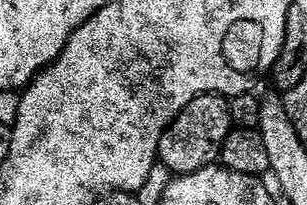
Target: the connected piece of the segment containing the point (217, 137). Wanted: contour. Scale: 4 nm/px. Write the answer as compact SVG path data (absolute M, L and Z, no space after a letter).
M215 93L191 98L189 104L185 104L175 119L168 122L161 131L158 161L162 165L164 162L172 170L170 173L175 176L197 172L203 166L212 165L219 157L219 149L225 136L233 128L230 104L232 103L226 97Z

